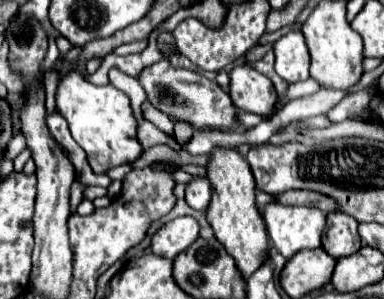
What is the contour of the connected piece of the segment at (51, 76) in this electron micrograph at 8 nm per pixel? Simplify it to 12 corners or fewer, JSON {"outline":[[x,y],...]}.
{"outline":[[50,69],[44,73],[48,114],[56,112],[55,94],[60,75]]}

